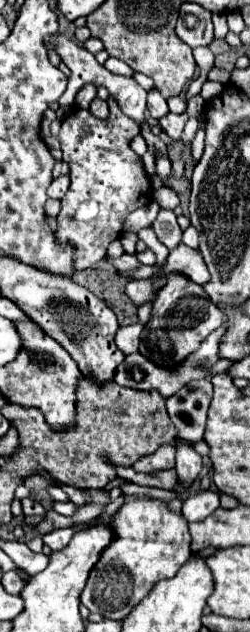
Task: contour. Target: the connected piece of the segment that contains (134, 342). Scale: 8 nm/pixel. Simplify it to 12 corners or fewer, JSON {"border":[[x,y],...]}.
{"border":[[143,325],[121,327],[117,347],[125,353],[139,351],[139,335]]}

